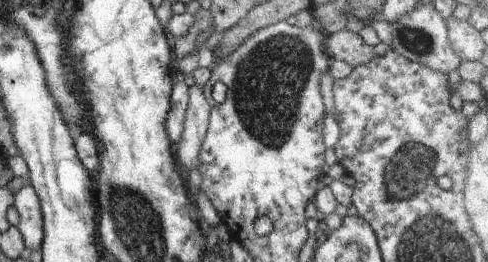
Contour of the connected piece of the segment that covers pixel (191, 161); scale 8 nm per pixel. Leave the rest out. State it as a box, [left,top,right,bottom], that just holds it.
[175,86,210,170]

